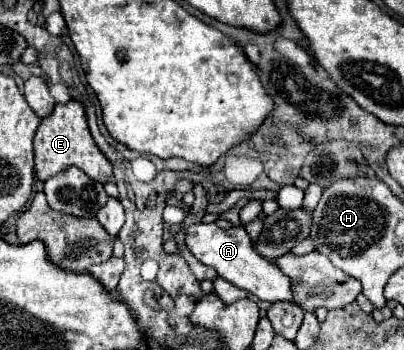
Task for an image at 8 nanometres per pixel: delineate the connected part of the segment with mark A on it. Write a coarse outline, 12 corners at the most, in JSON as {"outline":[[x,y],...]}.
{"outline":[[244,227],[186,229],[186,247],[262,301],[294,301],[292,279]]}

